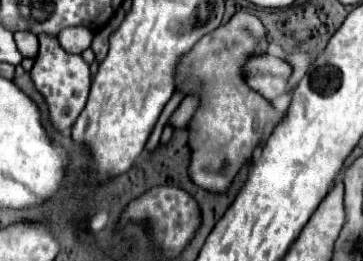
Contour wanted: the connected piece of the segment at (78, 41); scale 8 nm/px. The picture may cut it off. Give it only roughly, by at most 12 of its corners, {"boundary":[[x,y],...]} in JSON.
{"boundary":[[86,26],[60,30],[58,40],[66,52],[84,52],[94,32]]}

